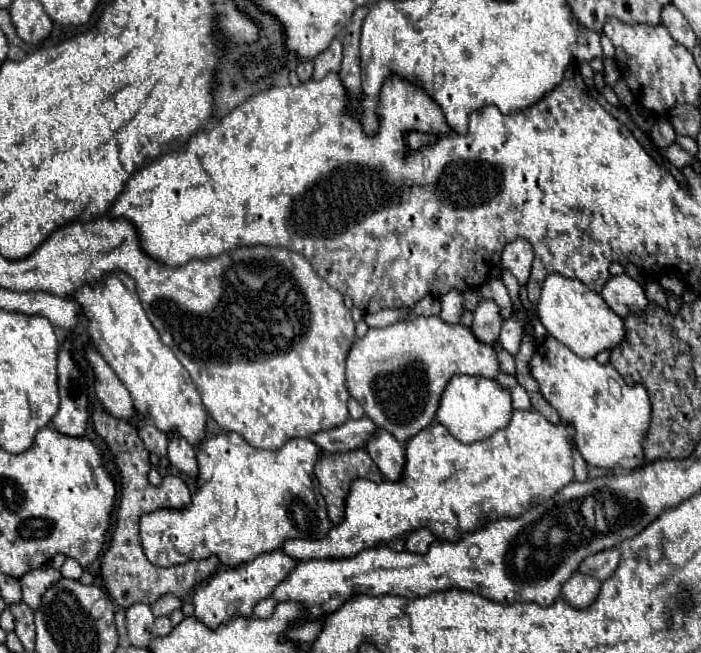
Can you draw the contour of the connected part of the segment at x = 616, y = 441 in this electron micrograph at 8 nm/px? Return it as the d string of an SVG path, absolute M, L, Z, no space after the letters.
M553 340L553 350L535 350L529 364L545 402L557 410L561 422L575 428L573 438L587 464L605 470L633 470L643 464L641 442L649 428L651 404L641 384L627 386L611 364L583 360L557 340Z

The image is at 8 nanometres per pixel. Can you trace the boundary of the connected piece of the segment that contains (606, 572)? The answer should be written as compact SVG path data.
M609 548L607 552L597 552L595 556L587 556L581 564L579 564L579 572L587 574L587 576L595 576L597 580L607 580L607 576L611 576L611 572L615 572L619 564L619 550L617 548Z

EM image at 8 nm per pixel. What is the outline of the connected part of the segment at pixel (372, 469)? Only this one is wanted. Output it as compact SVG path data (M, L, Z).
M357 448L345 454L323 454L315 464L315 478L319 480L319 492L327 502L329 520L339 524L343 518L345 496L349 492L349 480L369 478L381 482L383 474L373 464L365 448Z

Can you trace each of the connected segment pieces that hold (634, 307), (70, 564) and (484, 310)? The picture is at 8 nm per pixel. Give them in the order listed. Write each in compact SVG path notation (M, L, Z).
M627 274L613 276L601 290L601 298L617 316L627 316L631 312L643 312L649 300L643 294L639 282L629 278Z
M67 558L65 564L63 564L63 578L71 578L71 576L75 576L75 580L77 580L77 578L81 578L81 574L83 574L83 568L79 566L79 562Z
M481 300L479 306L473 310L471 332L479 342L483 342L483 344L497 342L501 324L503 324L503 318L493 300Z

